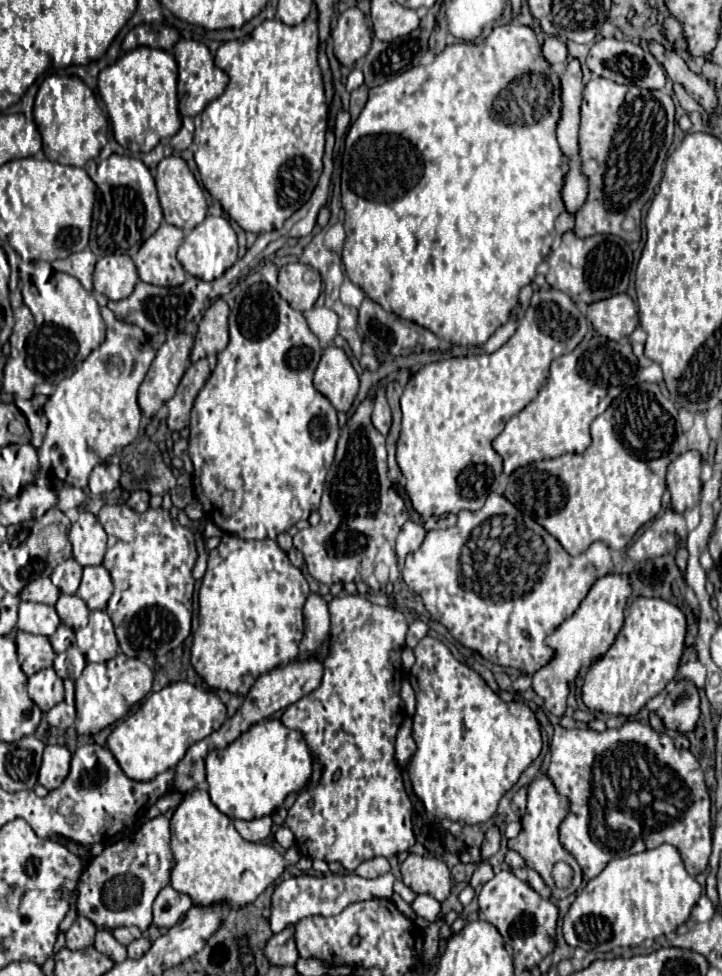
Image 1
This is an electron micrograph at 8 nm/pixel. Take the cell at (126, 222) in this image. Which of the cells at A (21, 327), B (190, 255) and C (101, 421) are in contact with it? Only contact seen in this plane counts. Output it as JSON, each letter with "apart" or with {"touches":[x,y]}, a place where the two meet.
{"A":"apart","B":"apart","C":"apart"}

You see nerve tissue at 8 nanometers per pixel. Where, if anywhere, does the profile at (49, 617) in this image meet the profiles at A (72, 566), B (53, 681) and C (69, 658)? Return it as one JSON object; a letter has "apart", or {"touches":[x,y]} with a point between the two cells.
{"A":"apart","B":"apart","C":"apart"}

